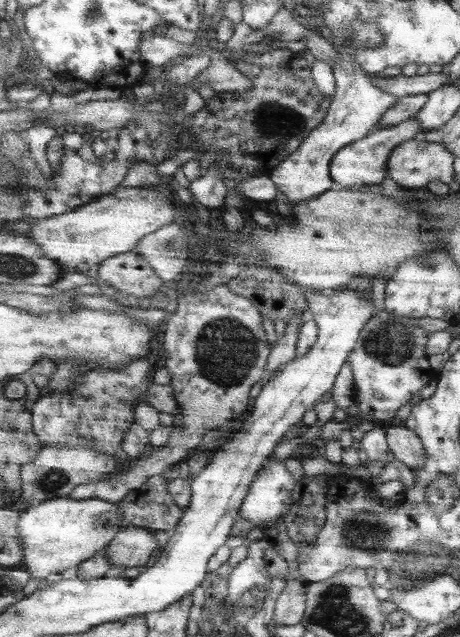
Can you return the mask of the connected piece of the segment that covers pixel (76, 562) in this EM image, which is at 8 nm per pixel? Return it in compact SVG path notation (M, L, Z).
M94 497L83 500L49 499L40 505L28 507L21 513L18 521L18 530L26 554L26 564L22 567L30 574L30 580L22 590L24 597L59 578L66 569L79 567L82 562L103 552L122 530L124 518L124 510L120 506Z

